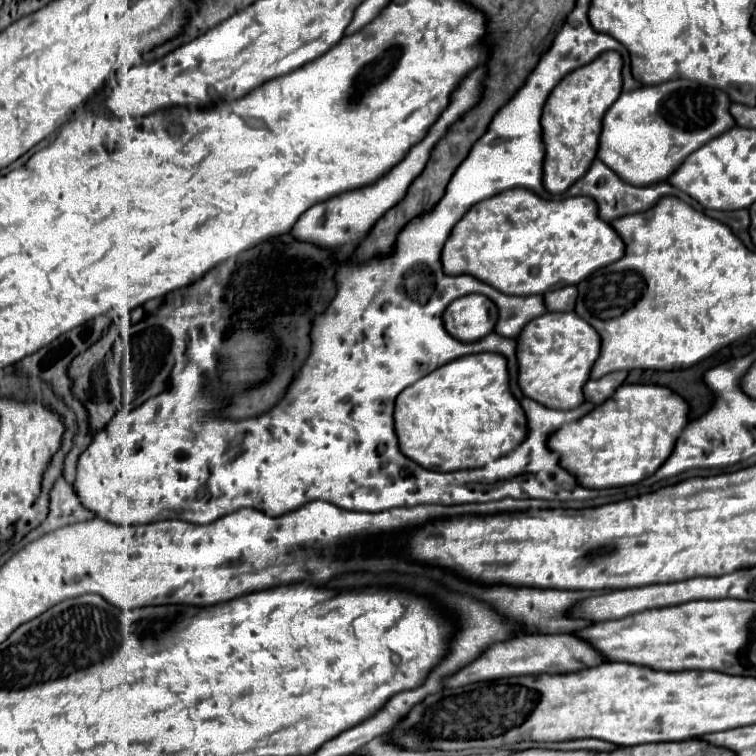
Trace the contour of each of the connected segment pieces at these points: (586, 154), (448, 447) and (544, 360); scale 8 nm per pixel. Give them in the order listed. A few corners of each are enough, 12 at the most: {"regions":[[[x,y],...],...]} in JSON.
{"regions":[[[617,51],[567,73],[541,117],[543,187],[565,193],[595,159],[621,93]],[[499,353],[399,393],[401,453],[483,467],[527,435]],[[575,311],[517,337],[519,387],[551,409],[585,401],[599,335]]]}

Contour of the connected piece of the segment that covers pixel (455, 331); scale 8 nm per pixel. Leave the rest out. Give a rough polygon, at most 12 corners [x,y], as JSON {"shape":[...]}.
{"shape":[[479,293],[455,299],[443,325],[459,341],[479,341],[497,323]]}

